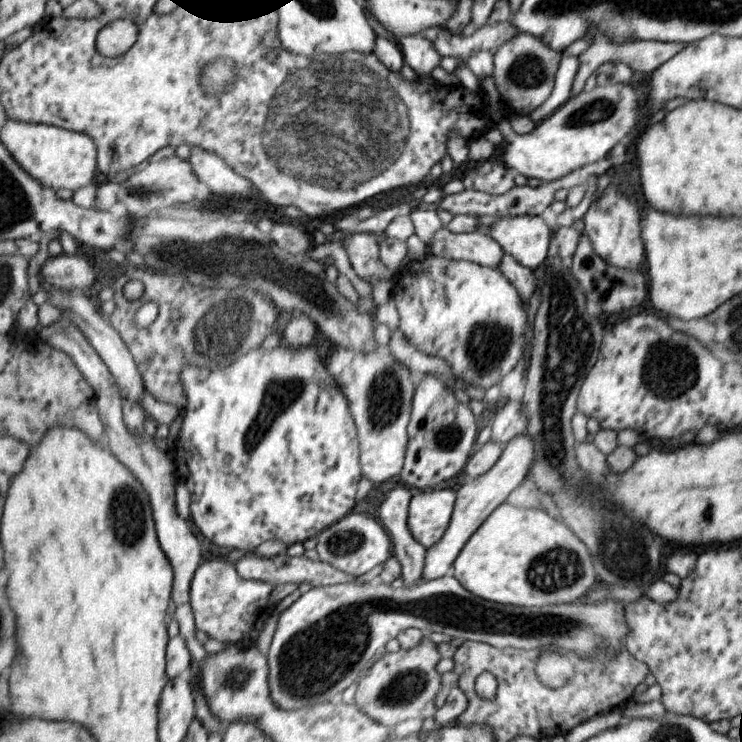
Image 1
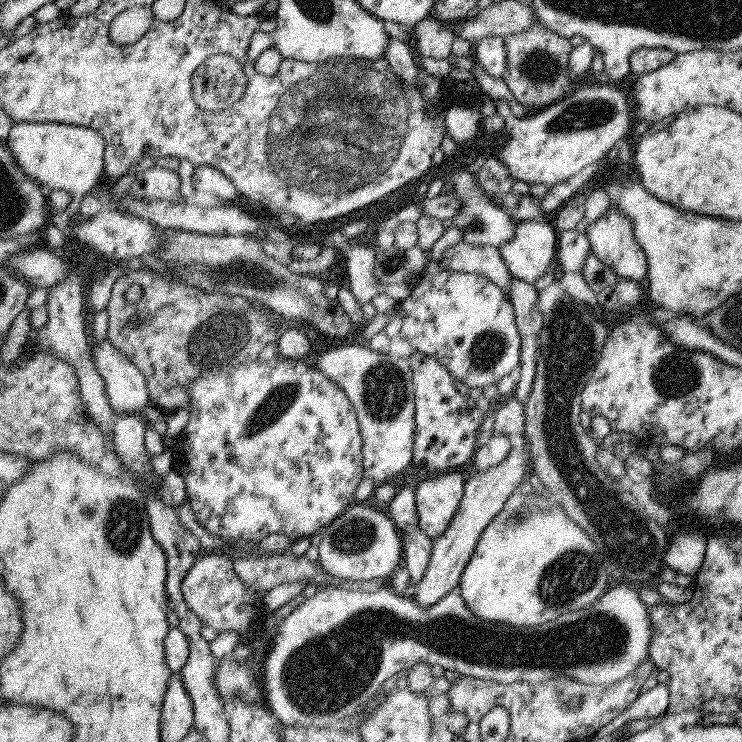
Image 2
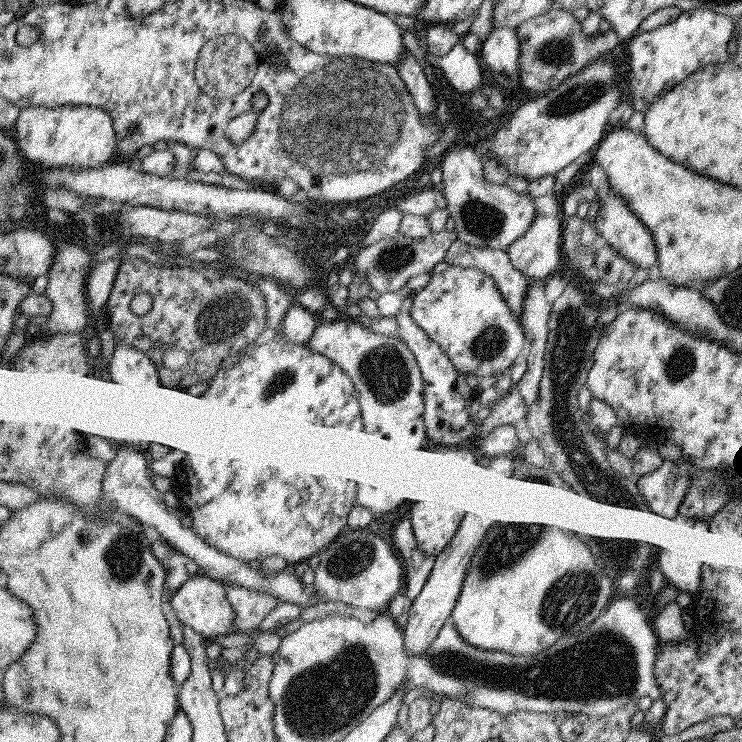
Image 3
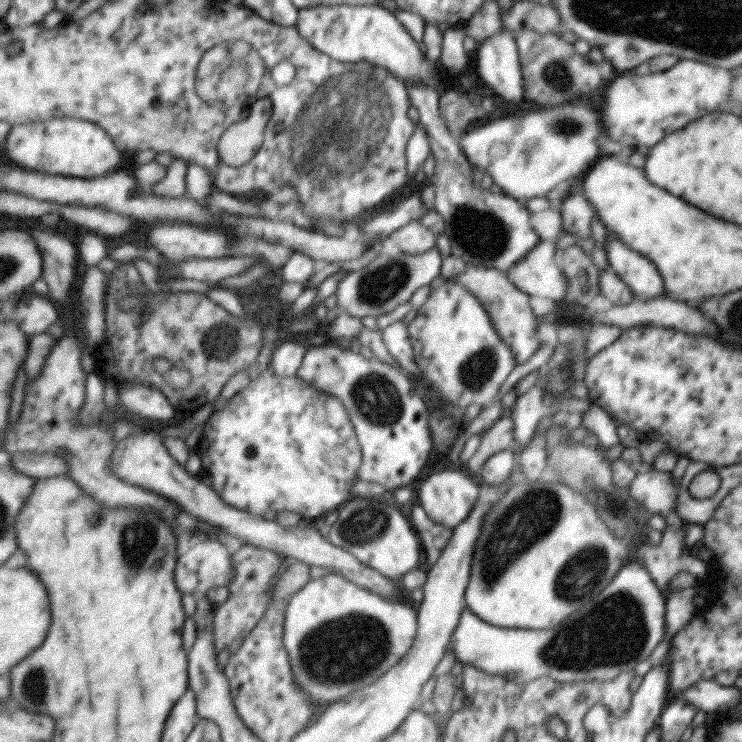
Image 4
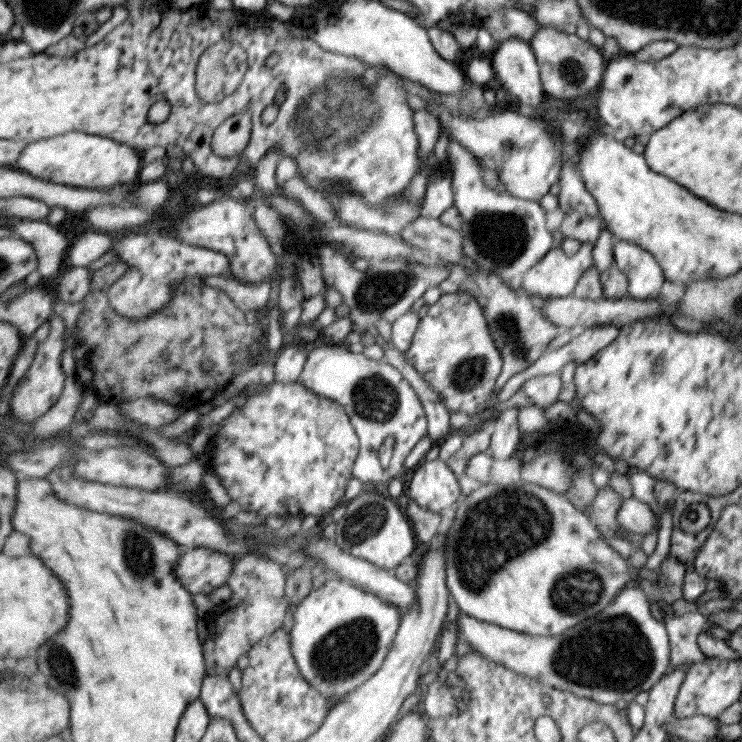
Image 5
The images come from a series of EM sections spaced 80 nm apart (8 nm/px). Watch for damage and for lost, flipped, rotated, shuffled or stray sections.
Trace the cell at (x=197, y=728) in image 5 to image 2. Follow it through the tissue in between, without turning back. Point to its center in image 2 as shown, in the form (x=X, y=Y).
(x=180, y=709)

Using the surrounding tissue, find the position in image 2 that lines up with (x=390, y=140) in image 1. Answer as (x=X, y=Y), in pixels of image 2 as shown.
(x=390, y=139)

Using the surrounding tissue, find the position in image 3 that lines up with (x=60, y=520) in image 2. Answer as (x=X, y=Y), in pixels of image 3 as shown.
(x=56, y=541)

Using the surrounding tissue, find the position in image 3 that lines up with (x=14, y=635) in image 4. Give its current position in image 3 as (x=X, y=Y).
(x=10, y=644)

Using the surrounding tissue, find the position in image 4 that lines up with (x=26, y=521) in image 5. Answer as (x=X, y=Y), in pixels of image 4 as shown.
(x=43, y=526)

